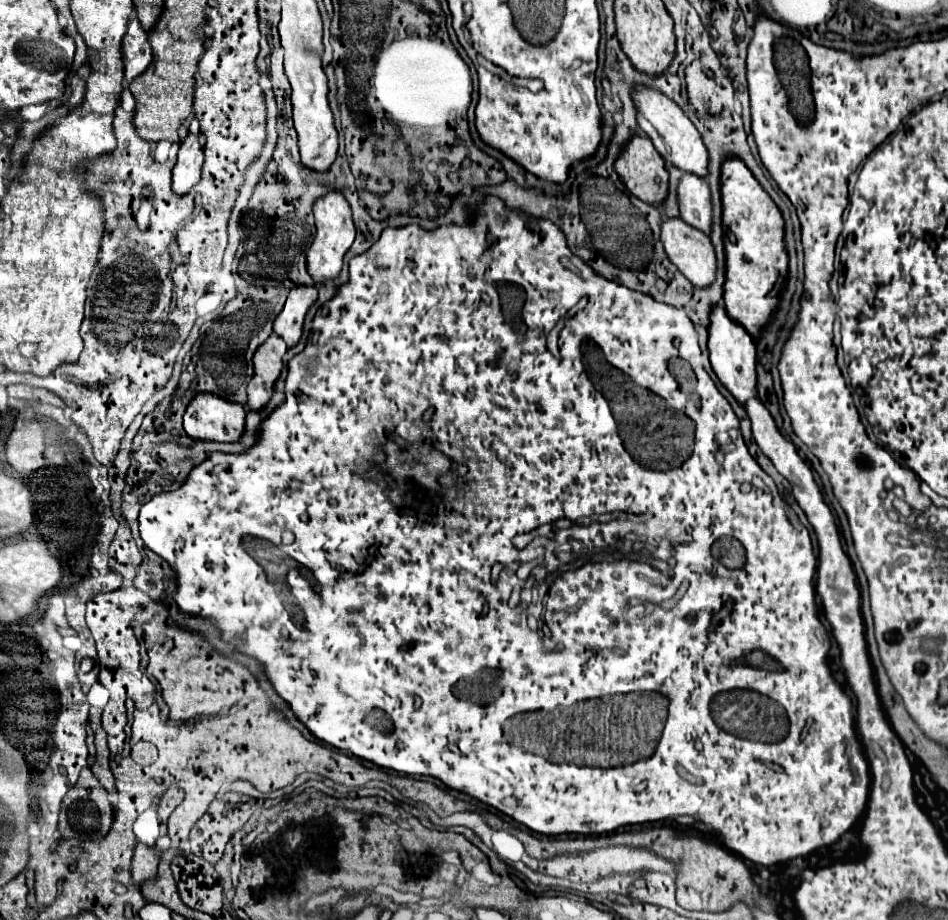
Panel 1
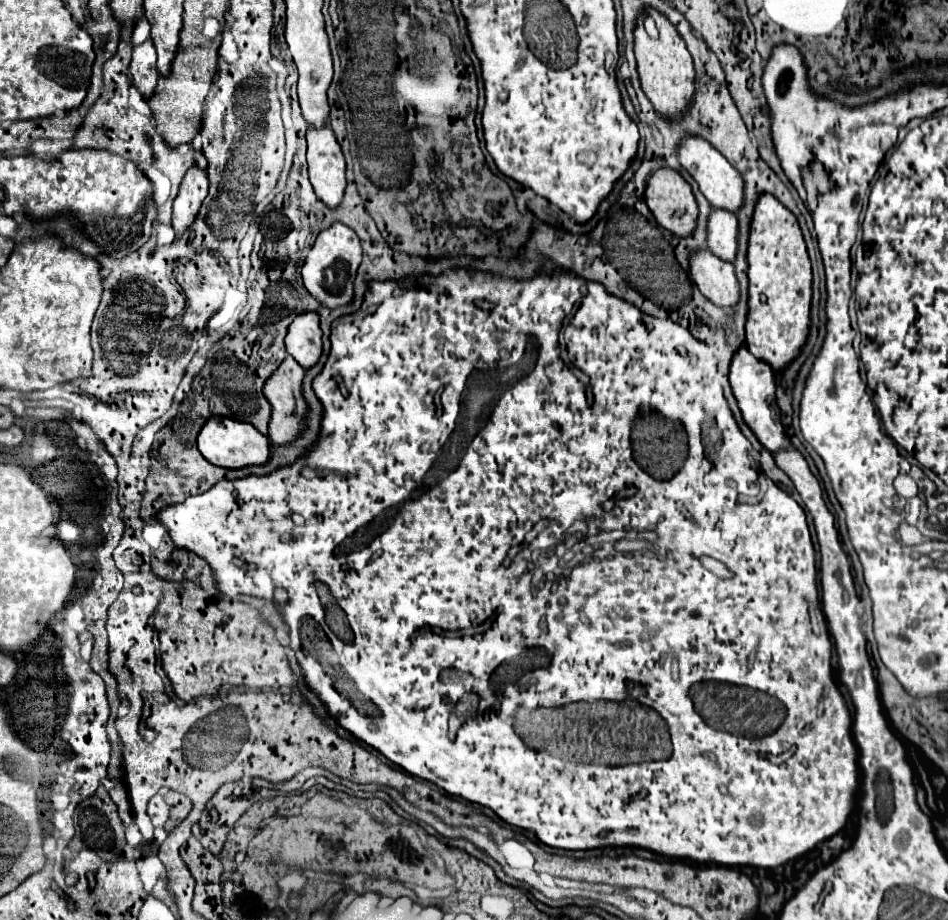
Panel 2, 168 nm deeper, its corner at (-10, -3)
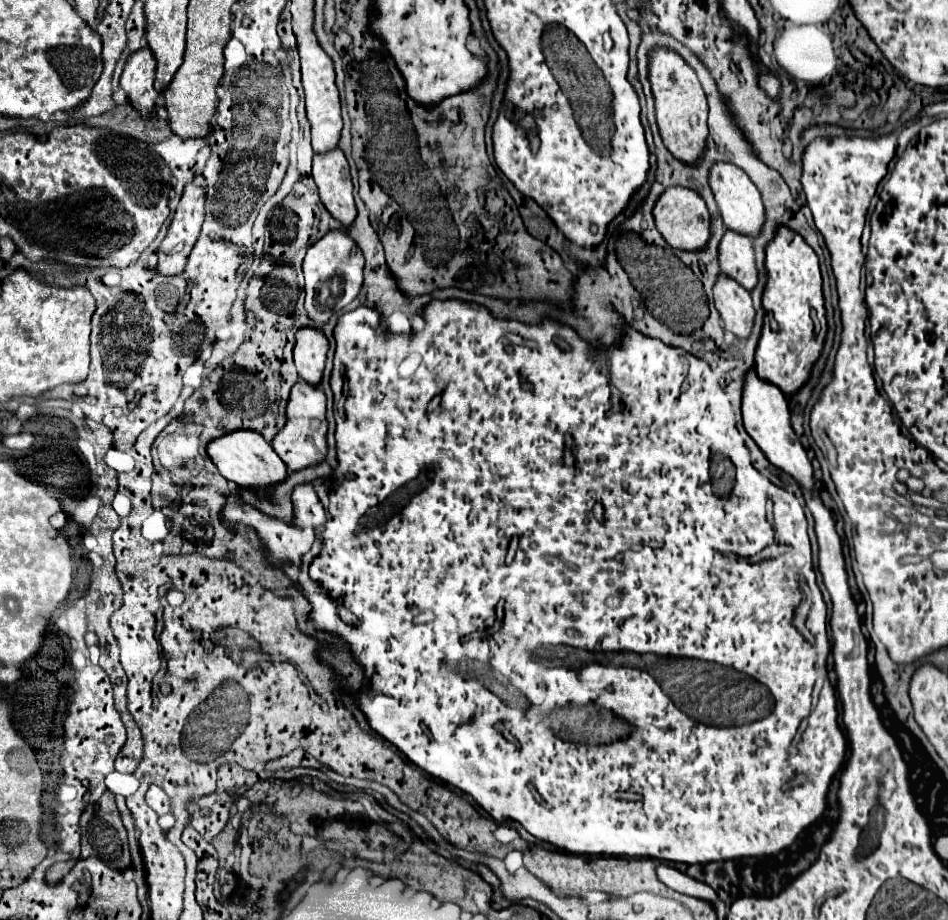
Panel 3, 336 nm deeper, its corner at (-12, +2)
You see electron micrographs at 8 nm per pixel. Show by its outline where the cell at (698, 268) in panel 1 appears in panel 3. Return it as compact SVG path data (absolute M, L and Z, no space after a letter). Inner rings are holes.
M720 273L714 283L714 303L724 321L724 327L736 337L748 337L754 323L754 307L750 291L726 273Z

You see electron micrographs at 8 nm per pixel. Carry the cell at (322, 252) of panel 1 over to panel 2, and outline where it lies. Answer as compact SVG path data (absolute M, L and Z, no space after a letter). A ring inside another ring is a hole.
M336 222L330 228L322 230L316 238L316 244L308 252L304 266L302 266L302 282L310 296L314 296L320 304L334 310L338 306L350 304L354 296L354 278L358 272L358 266L362 262L362 246L360 238L350 230L348 226Z

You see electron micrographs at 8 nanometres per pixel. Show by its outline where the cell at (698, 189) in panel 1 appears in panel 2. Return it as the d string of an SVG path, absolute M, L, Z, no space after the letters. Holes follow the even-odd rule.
M712 208L708 220L708 248L724 262L734 262L738 252L738 218L734 214Z

